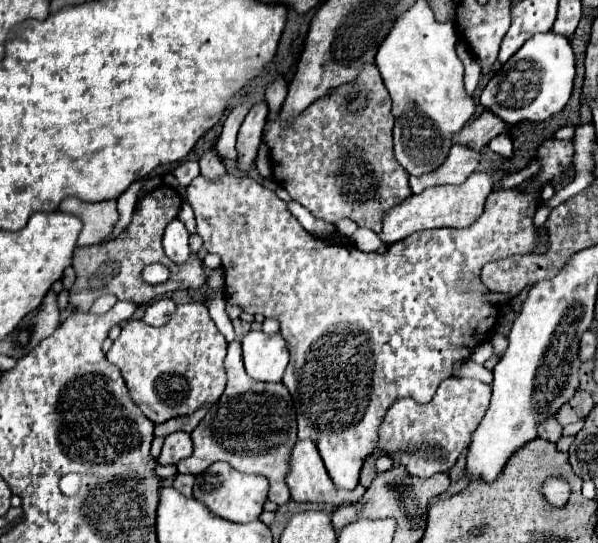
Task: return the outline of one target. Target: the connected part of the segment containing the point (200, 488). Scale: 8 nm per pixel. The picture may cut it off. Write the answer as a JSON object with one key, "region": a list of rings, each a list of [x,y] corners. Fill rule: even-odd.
{"region":[[[213,463],[205,473],[195,477],[193,497],[203,501],[215,515],[235,521],[235,523],[249,523],[257,519],[263,511],[263,503],[267,501],[269,481],[263,475],[247,475],[233,469],[229,463]]]}

